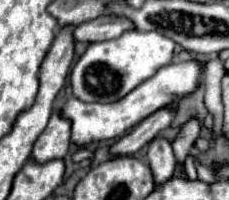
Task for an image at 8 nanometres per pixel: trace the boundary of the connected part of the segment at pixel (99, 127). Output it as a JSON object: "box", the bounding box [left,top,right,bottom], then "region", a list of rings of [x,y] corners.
{"box":[60,60,200,146],"region":[[[190,60],[190,62],[180,62],[180,64],[168,64],[164,68],[160,68],[152,78],[148,78],[146,82],[142,82],[138,88],[134,88],[130,94],[126,94],[122,100],[118,102],[110,102],[110,104],[86,104],[78,98],[70,98],[62,104],[60,108],[60,116],[64,120],[70,120],[72,124],[72,136],[70,140],[76,146],[88,146],[92,142],[100,142],[100,140],[112,140],[118,138],[122,134],[126,134],[126,130],[130,130],[132,126],[136,126],[140,120],[144,120],[146,116],[150,116],[152,112],[168,106],[174,100],[184,98],[186,94],[194,92],[196,86],[200,82],[200,66],[198,60]]]}

